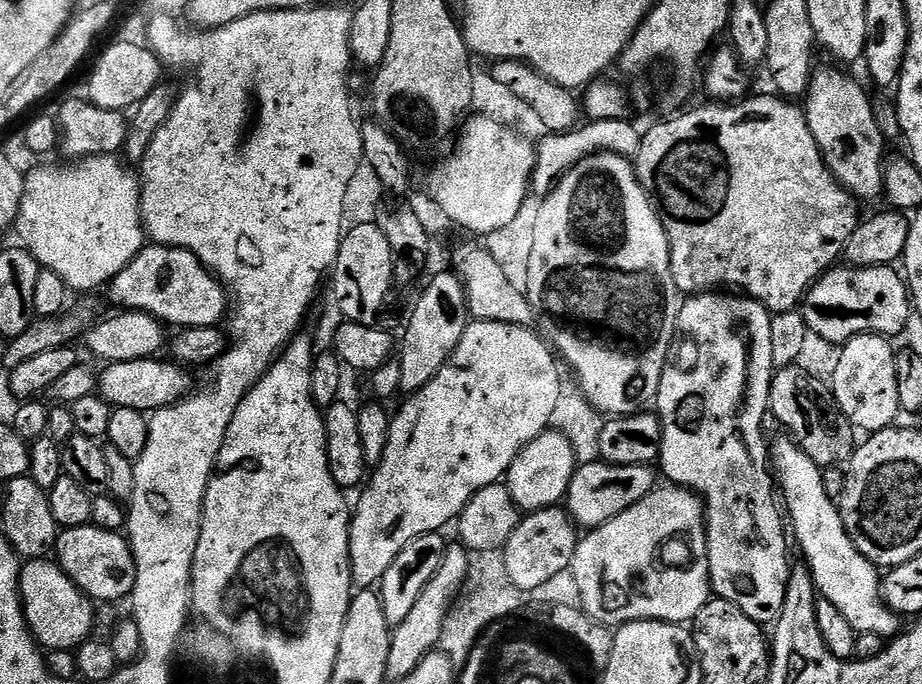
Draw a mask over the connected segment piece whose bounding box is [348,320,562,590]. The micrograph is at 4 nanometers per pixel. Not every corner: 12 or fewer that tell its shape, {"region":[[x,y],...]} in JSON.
{"region":[[472,320],[392,416],[352,512],[379,585],[549,431],[561,365]]}

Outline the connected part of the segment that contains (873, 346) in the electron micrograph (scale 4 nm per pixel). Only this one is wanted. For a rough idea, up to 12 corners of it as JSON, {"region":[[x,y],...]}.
{"region":[[887,336],[846,341],[830,381],[853,429],[893,427],[897,349]]}

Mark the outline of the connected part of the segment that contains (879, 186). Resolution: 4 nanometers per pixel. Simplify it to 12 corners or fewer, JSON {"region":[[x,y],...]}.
{"region":[[817,67],[802,100],[830,174],[884,196],[886,141],[869,90]]}

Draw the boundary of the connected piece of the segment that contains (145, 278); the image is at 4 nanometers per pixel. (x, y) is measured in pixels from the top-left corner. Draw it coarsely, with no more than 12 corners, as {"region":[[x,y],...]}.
{"region":[[149,243],[107,285],[173,329],[225,323],[230,296],[190,250]]}

